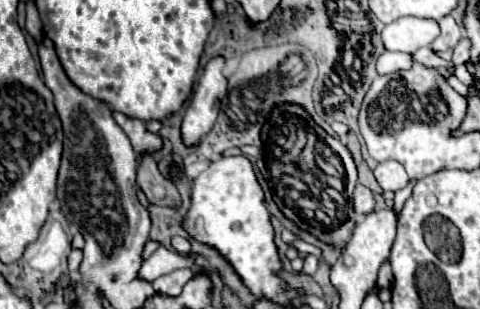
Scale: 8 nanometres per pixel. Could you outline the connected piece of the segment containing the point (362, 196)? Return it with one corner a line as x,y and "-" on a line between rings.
358,184
356,190
354,190
354,210
356,210
356,214
370,214
374,210
374,206
376,206
374,194
366,186

